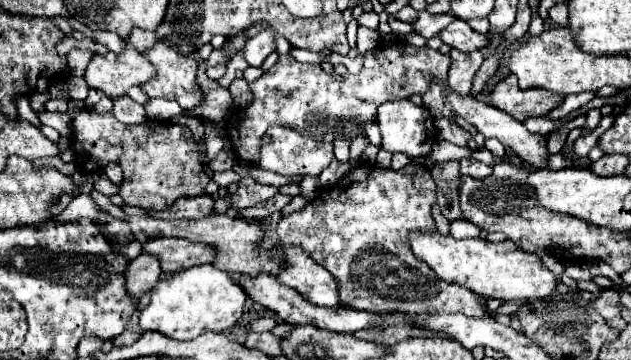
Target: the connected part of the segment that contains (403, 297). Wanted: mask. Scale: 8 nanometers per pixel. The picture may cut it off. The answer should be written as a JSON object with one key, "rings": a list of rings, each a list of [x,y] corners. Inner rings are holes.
{"rings":[[[408,163],[394,173],[374,165],[360,165],[334,189],[316,197],[304,211],[282,217],[276,231],[284,245],[300,245],[308,257],[336,277],[346,307],[370,313],[464,313],[468,317],[486,317],[490,311],[476,293],[440,279],[410,249],[408,235],[412,231],[436,231],[430,213],[434,203],[436,183],[428,167]]]}

